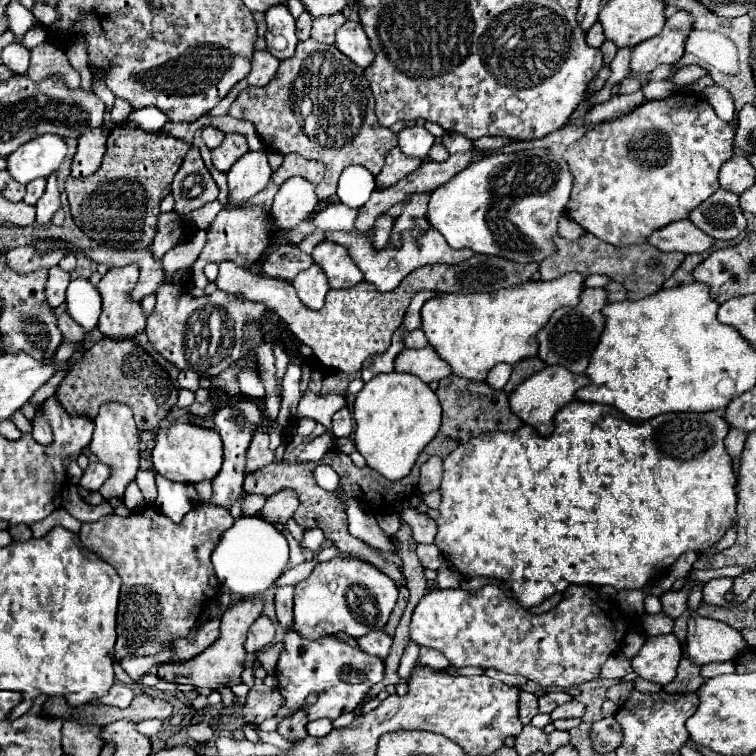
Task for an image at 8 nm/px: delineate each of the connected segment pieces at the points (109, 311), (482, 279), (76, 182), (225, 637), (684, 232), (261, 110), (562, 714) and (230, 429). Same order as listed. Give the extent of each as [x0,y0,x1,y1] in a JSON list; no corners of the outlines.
[[96,264,146,338],[216,254,538,374],[66,122,190,250],[158,598,262,688],[646,220,714,254],[230,38,398,200],[552,700,584,720],[212,396,264,508]]

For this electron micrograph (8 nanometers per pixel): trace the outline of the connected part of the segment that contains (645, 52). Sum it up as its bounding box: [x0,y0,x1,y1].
[630,10,694,72]

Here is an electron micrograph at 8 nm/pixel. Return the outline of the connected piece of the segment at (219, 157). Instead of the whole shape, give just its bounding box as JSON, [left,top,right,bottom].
[210,132,248,172]

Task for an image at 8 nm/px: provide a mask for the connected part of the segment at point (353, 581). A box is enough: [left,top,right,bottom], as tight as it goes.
[292,558,398,640]

